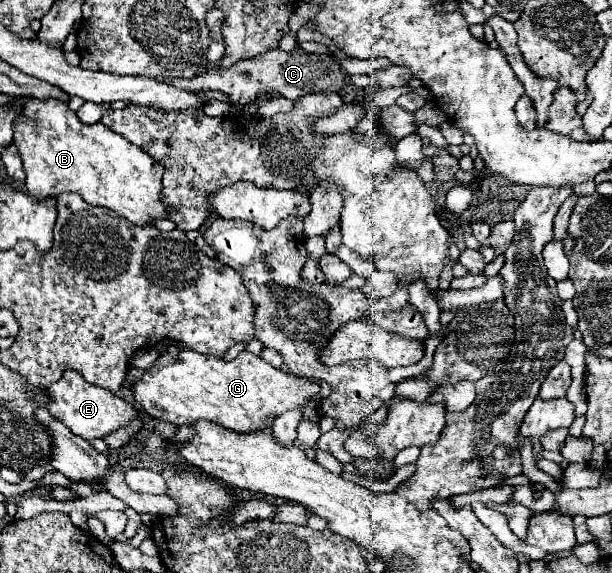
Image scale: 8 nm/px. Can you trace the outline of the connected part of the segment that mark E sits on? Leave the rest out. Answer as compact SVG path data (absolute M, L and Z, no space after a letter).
M65 371L57 383L47 387L47 391L53 397L53 403L47 407L51 415L83 439L93 439L93 437L103 439L109 433L129 425L137 417L137 411L131 403L123 401L121 397L113 395L103 387L87 383L77 371Z

